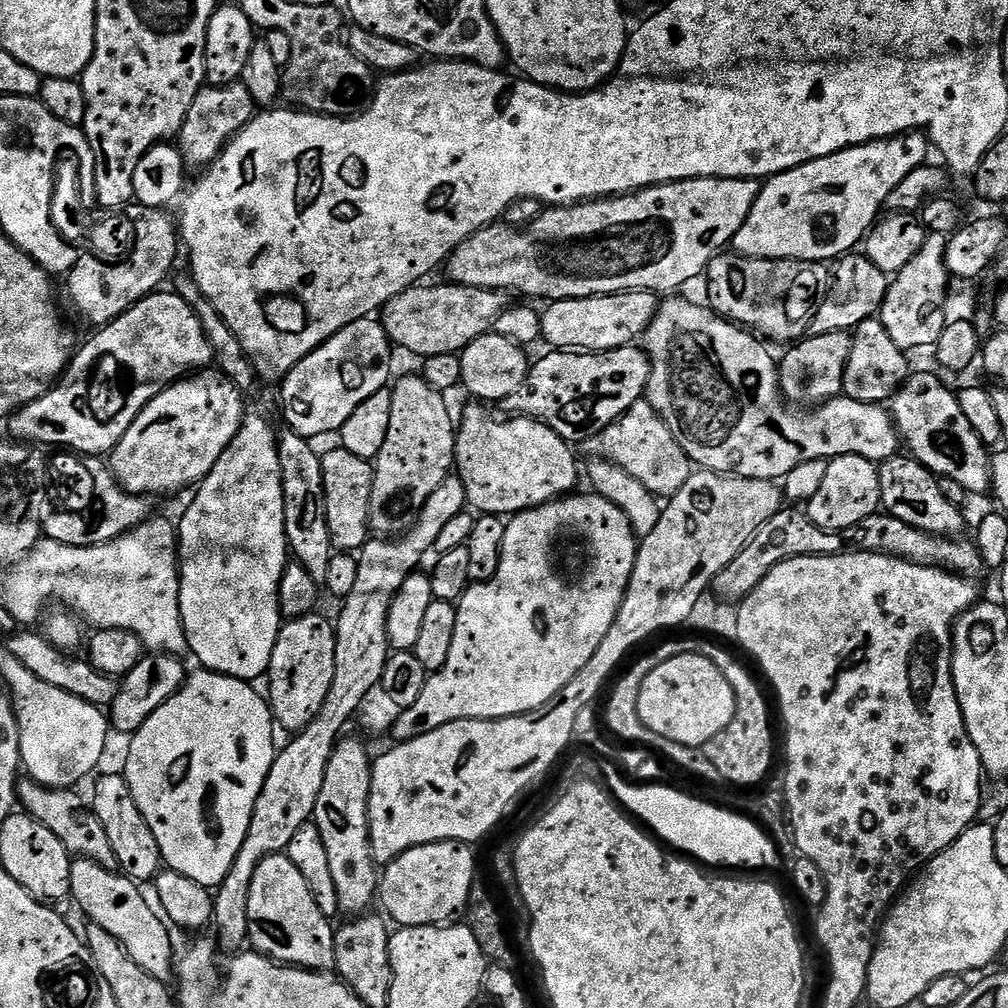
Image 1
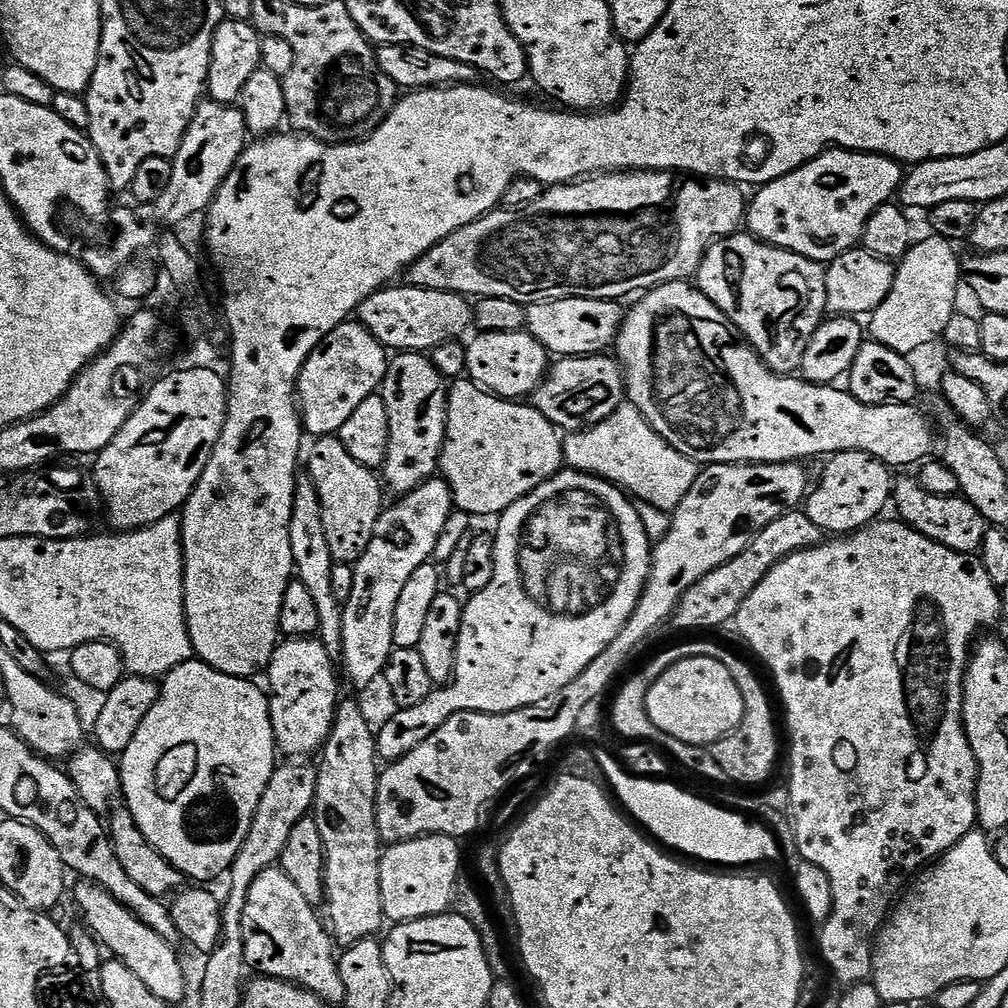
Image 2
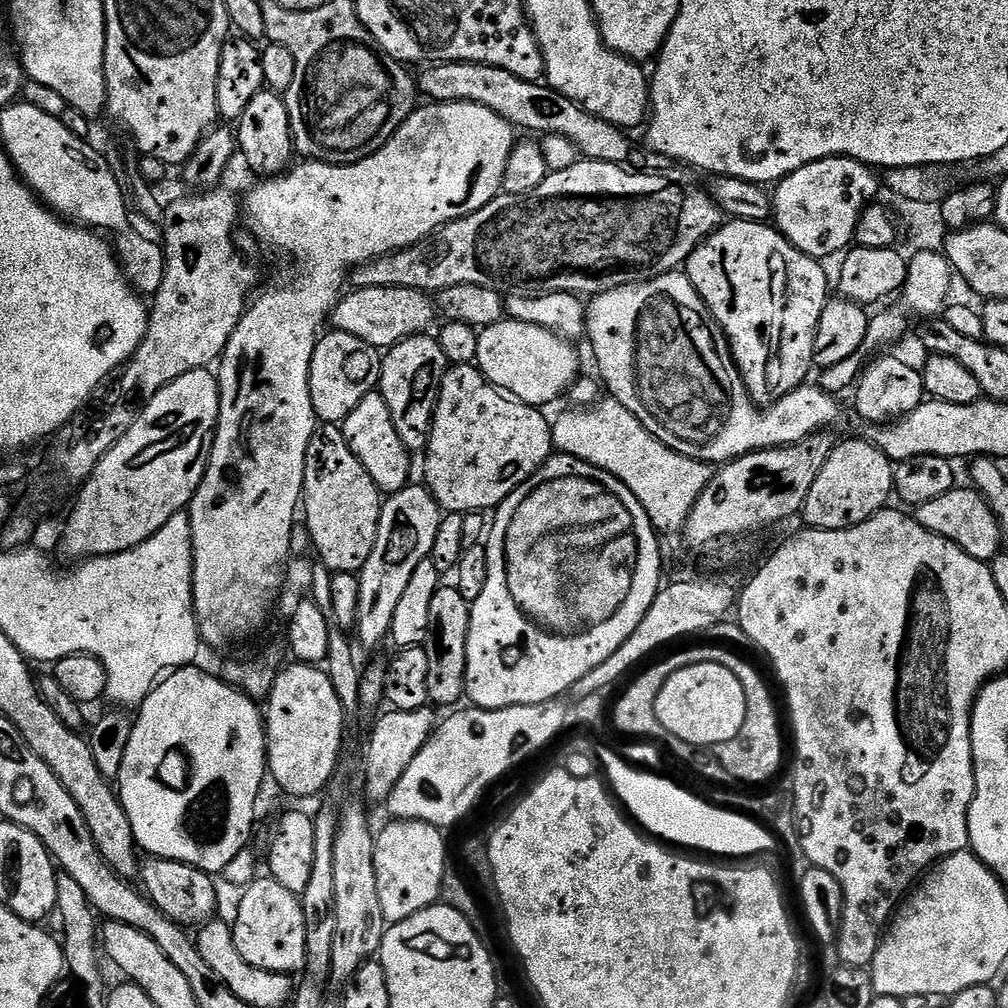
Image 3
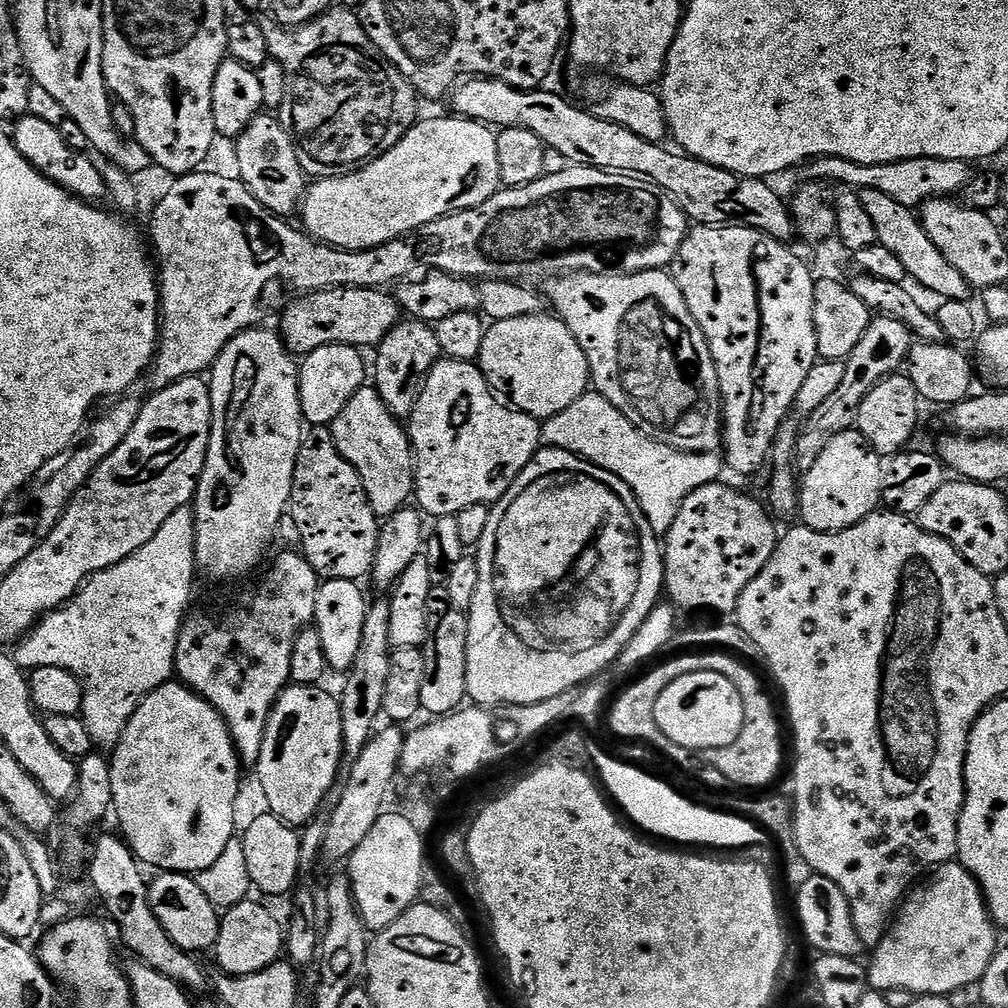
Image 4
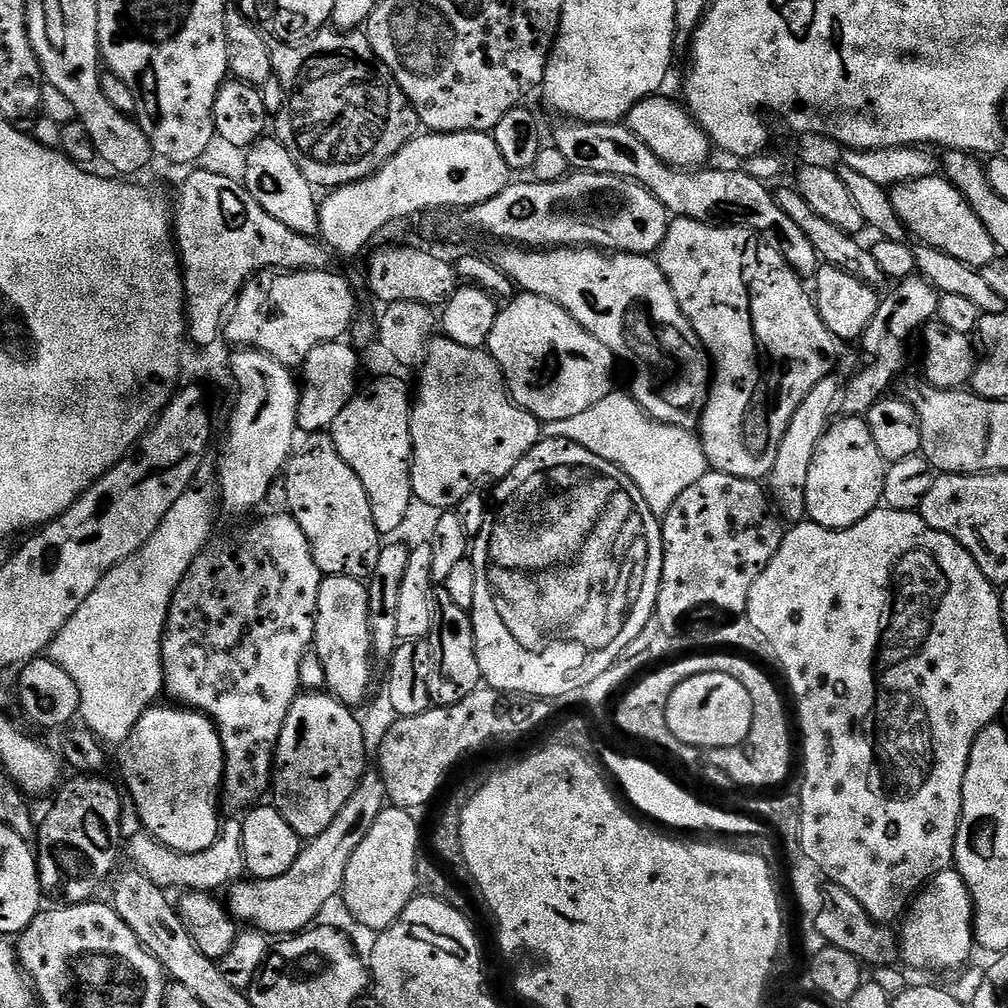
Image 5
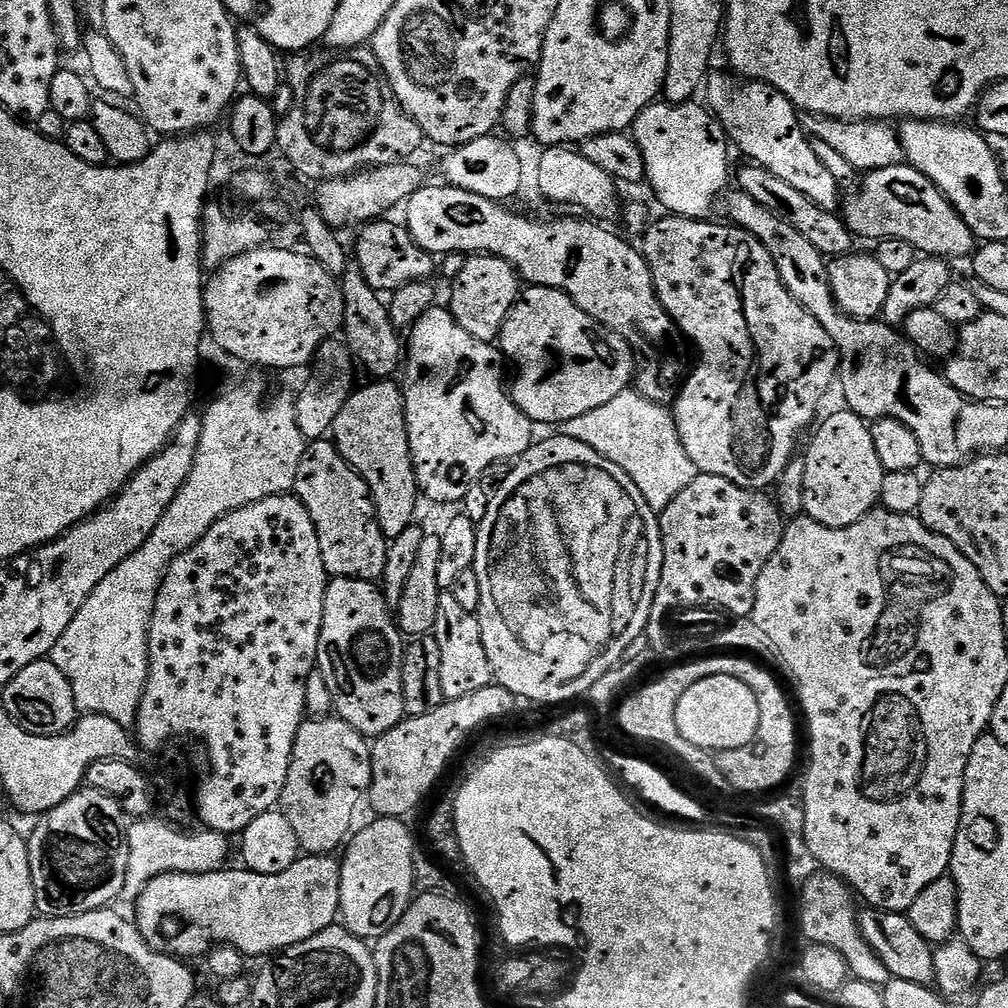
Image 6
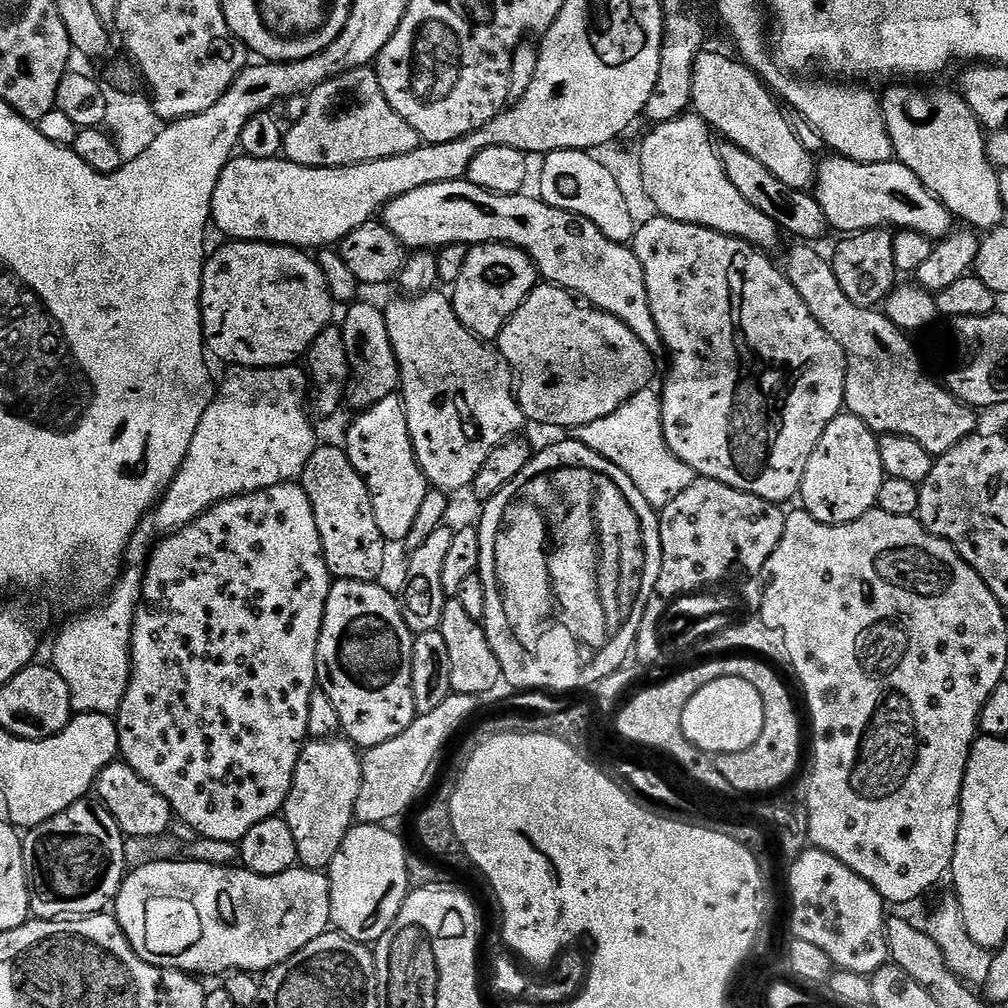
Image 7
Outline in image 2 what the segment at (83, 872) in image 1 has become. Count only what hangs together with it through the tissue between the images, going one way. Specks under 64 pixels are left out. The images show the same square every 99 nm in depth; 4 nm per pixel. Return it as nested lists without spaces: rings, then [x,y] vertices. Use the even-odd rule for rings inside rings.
[[[80,880],[76,888],[76,904],[84,915],[83,925],[88,932],[99,941],[115,959],[134,970],[138,978],[154,995],[162,998],[170,1006],[176,1003],[188,992],[188,980],[184,977],[184,968],[176,957],[176,948],[162,938],[162,934],[154,934],[146,922],[142,922],[133,912],[126,910],[118,898],[114,898],[102,886],[93,884],[90,880]]]

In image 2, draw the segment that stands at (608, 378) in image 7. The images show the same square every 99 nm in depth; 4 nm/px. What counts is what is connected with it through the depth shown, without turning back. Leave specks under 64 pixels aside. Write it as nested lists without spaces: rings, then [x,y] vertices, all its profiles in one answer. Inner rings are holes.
[[[526,330],[518,332],[480,332],[472,341],[467,341],[467,375],[487,388],[494,396],[503,396],[513,402],[531,397],[548,375],[550,354]]]

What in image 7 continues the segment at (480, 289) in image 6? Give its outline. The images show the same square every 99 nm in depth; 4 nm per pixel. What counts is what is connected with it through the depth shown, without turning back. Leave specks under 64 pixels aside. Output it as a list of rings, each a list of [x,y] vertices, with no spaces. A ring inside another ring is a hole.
[[[477,244],[468,249],[466,266],[462,266],[462,274],[458,274],[450,299],[458,318],[472,335],[492,342],[537,284],[536,263],[522,249],[509,244]]]

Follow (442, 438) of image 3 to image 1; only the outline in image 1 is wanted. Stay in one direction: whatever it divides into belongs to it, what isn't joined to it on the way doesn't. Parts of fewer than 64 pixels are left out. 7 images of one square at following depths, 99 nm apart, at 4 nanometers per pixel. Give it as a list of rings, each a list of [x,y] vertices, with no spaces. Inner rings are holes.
[[[472,402],[465,410],[464,417],[461,420],[459,417],[456,434],[454,468],[466,486],[469,505],[477,513],[511,518],[517,512],[559,500],[575,489],[572,487],[576,484],[576,456],[572,453],[573,445],[569,441],[562,439],[540,420],[530,420],[526,416],[495,420],[484,408],[487,407],[483,403]]]

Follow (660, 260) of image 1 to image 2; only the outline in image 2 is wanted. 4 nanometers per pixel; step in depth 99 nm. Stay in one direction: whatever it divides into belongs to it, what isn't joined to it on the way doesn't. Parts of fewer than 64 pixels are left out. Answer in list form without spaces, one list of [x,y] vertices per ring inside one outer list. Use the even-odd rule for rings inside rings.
[[[629,170],[626,172],[605,172],[592,174],[587,178],[581,178],[570,184],[558,184],[549,187],[538,198],[538,202],[530,202],[525,208],[507,209],[497,207],[485,216],[480,216],[474,222],[454,230],[438,246],[426,250],[422,258],[418,258],[408,267],[406,280],[413,288],[425,288],[426,290],[442,290],[443,292],[456,292],[465,298],[510,298],[514,302],[525,306],[537,304],[539,300],[561,300],[562,298],[594,298],[595,300],[623,301],[623,296],[631,292],[643,293],[645,290],[656,288],[660,284],[669,284],[675,280],[687,281],[695,277],[700,269],[702,258],[708,252],[708,247],[725,236],[731,236],[745,223],[746,220],[746,196],[737,185],[727,180],[714,180],[711,178],[689,178],[684,174],[674,172],[638,172]]]

